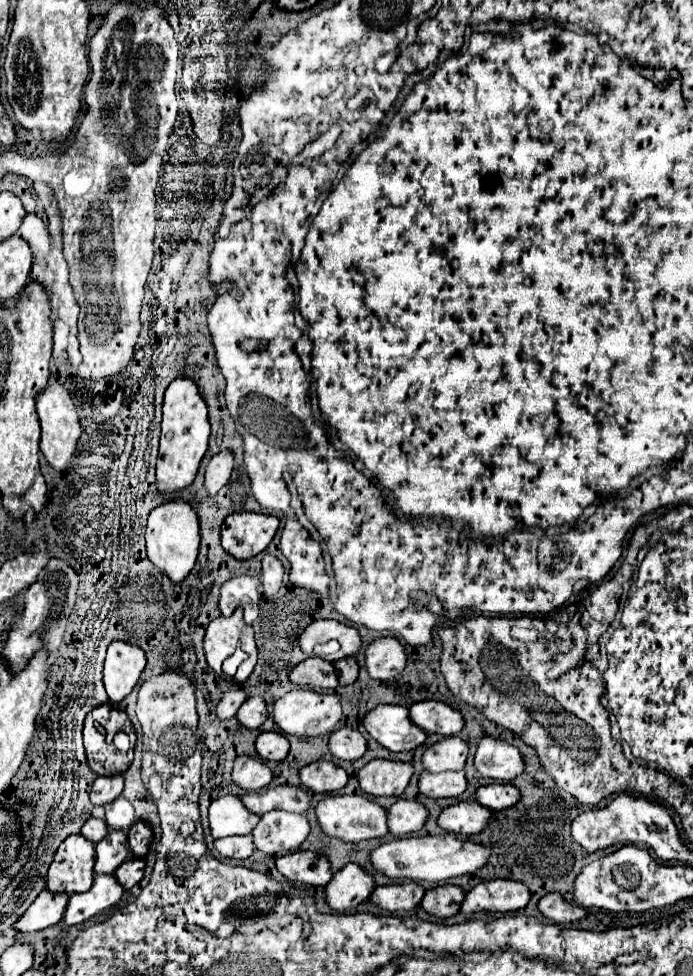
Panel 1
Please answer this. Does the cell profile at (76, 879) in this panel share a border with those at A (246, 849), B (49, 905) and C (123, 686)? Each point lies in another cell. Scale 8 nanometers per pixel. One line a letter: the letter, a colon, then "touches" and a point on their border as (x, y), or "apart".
A: apart
B: touches (58, 892)
C: apart

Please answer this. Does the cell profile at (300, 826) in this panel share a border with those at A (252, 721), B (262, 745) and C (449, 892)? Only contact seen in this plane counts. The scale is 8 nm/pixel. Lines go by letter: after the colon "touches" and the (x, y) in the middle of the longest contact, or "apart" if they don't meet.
A: apart
B: apart
C: apart

